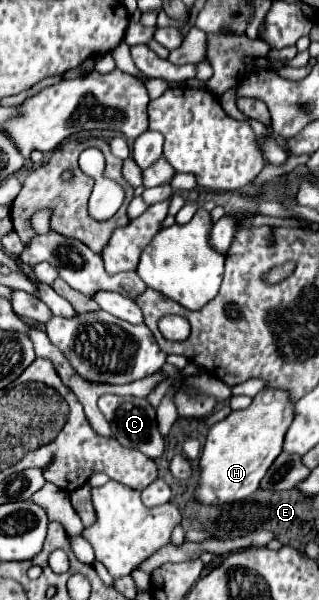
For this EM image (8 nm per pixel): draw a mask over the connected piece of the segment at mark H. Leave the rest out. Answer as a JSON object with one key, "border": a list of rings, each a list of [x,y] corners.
{"border":[[[265,389],[253,397],[253,403],[247,409],[233,411],[227,419],[215,423],[201,453],[201,481],[195,497],[201,503],[217,505],[233,503],[251,495],[283,451],[283,439],[293,417],[295,403],[291,393],[283,389]]]}

